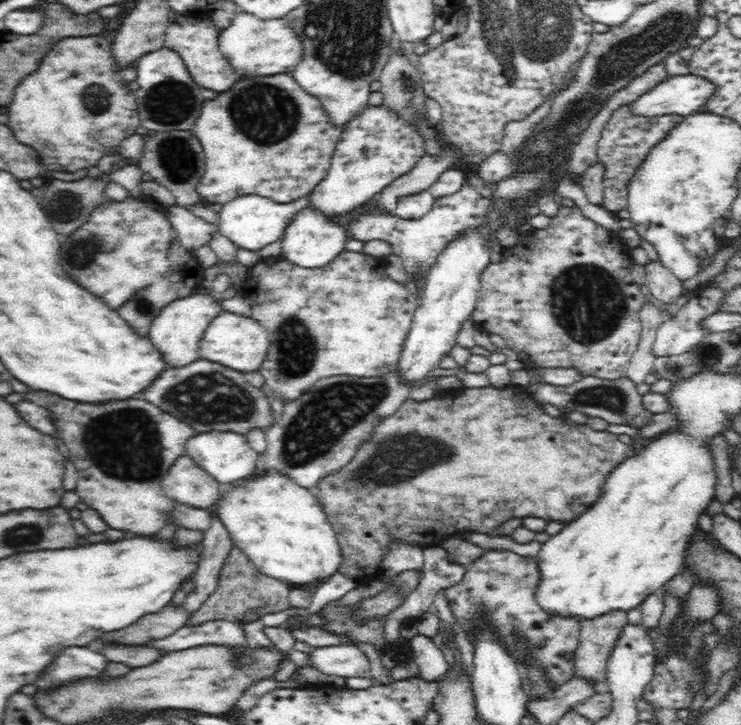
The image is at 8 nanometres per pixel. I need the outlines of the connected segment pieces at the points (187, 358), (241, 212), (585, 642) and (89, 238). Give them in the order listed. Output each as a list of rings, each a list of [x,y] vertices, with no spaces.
[[[215,290],[212,295],[192,293],[184,296],[184,298],[178,298],[174,302],[170,302],[152,320],[148,338],[154,344],[154,348],[160,350],[160,354],[162,354],[162,358],[164,358],[164,362],[168,366],[172,366],[172,368],[186,367],[200,358],[198,343],[202,341],[204,330],[208,328],[212,319],[216,318],[223,311],[220,303],[216,301],[217,296],[219,296],[219,292]]]
[[[245,195],[222,205],[218,230],[222,236],[229,238],[236,247],[244,251],[262,250],[264,246],[276,242],[283,237],[286,225],[300,210],[310,205],[310,195],[306,195],[286,205],[272,203],[270,199],[264,199],[255,195]]]
[[[623,610],[581,620],[578,647],[573,655],[576,678],[587,678],[597,687],[605,688],[607,660],[623,626],[628,623],[628,613]]]
[[[105,198],[102,205],[98,205],[90,213],[88,220],[78,230],[72,232],[62,244],[62,268],[82,288],[104,298],[110,308],[118,310],[140,288],[148,288],[148,284],[153,283],[156,274],[162,274],[164,266],[170,264],[170,244],[176,238],[179,238],[176,229],[168,222],[164,206],[160,206],[160,203],[156,204],[150,200],[138,202],[134,198],[126,198],[124,202],[113,202]]]

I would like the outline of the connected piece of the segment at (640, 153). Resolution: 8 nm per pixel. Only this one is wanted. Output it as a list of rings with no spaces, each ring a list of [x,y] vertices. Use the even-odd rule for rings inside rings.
[[[623,104],[611,112],[597,145],[598,161],[604,165],[605,170],[602,207],[612,214],[629,208],[627,202],[629,198],[628,188],[630,180],[633,179],[630,176],[646,160],[650,149],[664,140],[670,134],[670,130],[681,124],[683,119],[683,116],[678,113],[644,116],[636,115],[630,110],[630,104]]]

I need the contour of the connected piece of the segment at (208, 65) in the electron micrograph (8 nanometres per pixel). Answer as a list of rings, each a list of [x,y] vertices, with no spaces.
[[[171,10],[170,24],[166,29],[163,46],[177,52],[187,66],[194,83],[214,92],[226,92],[238,82],[238,74],[230,62],[220,54],[219,29],[214,28],[211,18],[197,18],[195,15],[180,15]]]

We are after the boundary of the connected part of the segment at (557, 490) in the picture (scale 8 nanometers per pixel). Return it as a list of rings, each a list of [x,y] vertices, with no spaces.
[[[492,385],[484,388],[463,388],[460,396],[446,396],[446,398],[437,399],[434,397],[420,402],[414,401],[412,398],[406,399],[396,412],[382,419],[374,427],[369,440],[360,446],[351,461],[339,471],[322,477],[322,480],[315,484],[314,491],[327,514],[329,523],[336,532],[340,548],[342,548],[343,561],[340,572],[362,584],[362,576],[376,576],[374,570],[380,568],[380,566],[368,566],[368,564],[380,564],[382,558],[386,558],[389,554],[391,545],[395,541],[422,548],[422,546],[440,544],[440,540],[444,540],[456,532],[462,532],[462,530],[491,535],[496,526],[500,526],[510,518],[544,517],[549,521],[558,520],[568,524],[582,516],[582,513],[596,502],[598,493],[602,492],[602,479],[605,479],[607,473],[614,469],[622,459],[631,457],[634,451],[638,450],[631,445],[621,443],[613,433],[594,430],[586,423],[577,425],[566,417],[552,418],[532,398],[528,398],[526,394],[520,394],[520,392],[512,392],[512,388],[493,387]]]

